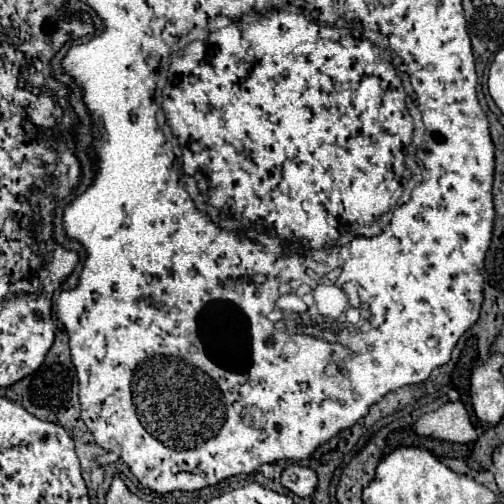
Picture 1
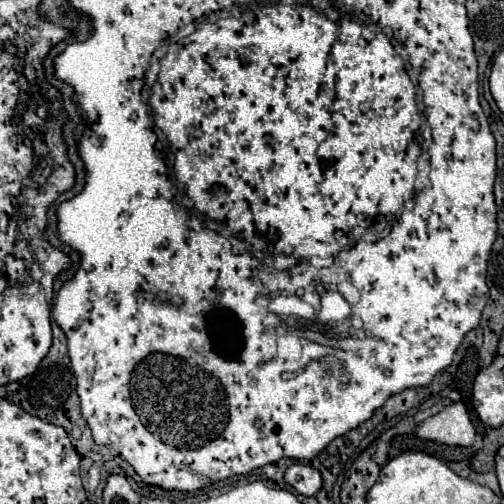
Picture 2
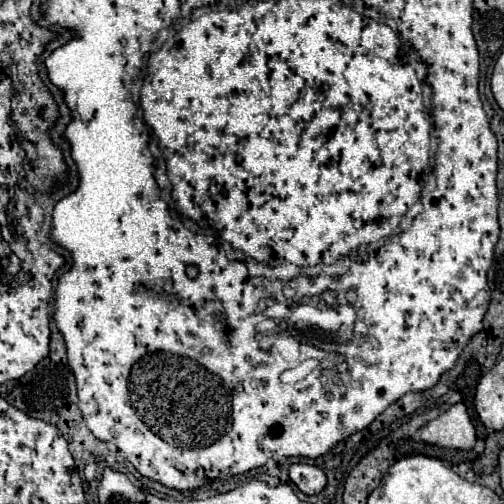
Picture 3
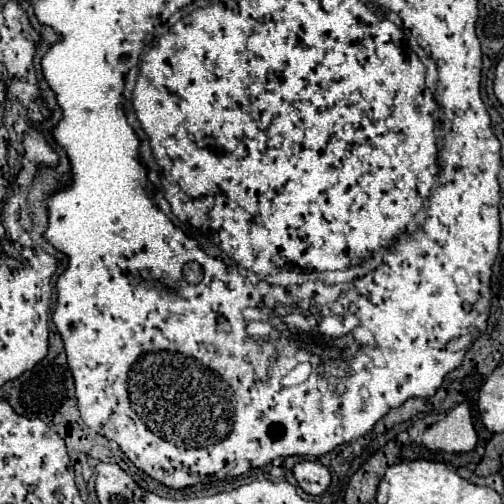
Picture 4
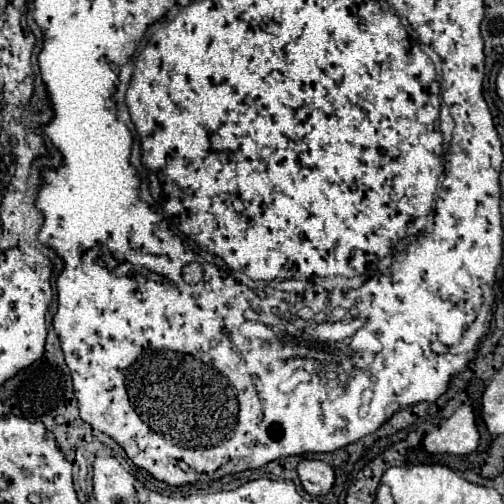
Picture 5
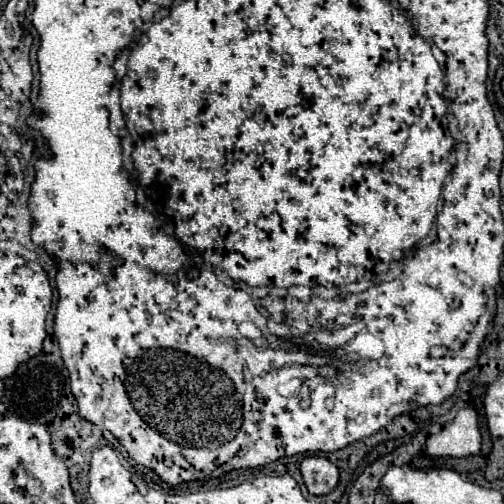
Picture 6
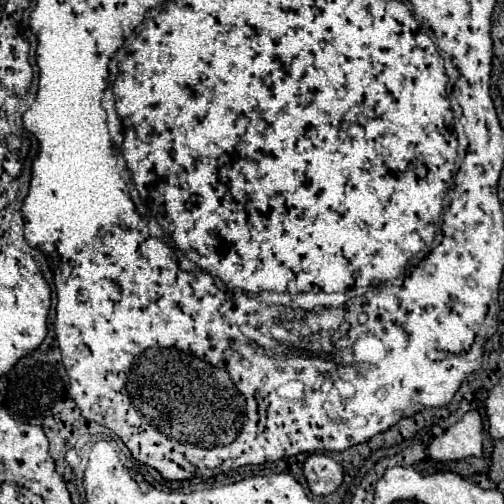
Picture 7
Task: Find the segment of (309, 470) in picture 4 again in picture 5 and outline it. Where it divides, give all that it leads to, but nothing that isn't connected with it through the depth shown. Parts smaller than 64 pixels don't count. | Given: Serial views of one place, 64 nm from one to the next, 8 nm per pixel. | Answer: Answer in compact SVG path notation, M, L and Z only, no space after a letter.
M302 460L298 464L298 476L304 490L312 496L328 494L334 484L334 470L322 460Z

